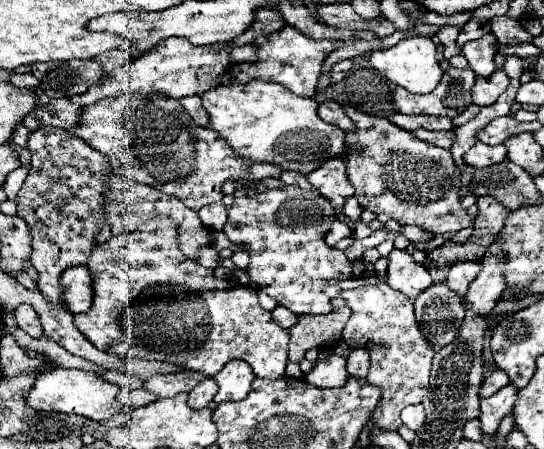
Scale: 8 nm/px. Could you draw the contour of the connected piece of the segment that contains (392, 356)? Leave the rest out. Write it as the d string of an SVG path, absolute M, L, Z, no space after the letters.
M365 284L353 290L341 290L341 298L353 310L345 330L343 342L349 348L365 348L371 356L367 382L381 390L379 406L375 408L375 426L379 430L395 432L401 426L401 410L411 404L421 404L427 386L435 346L427 342L413 314L413 300L387 284Z

